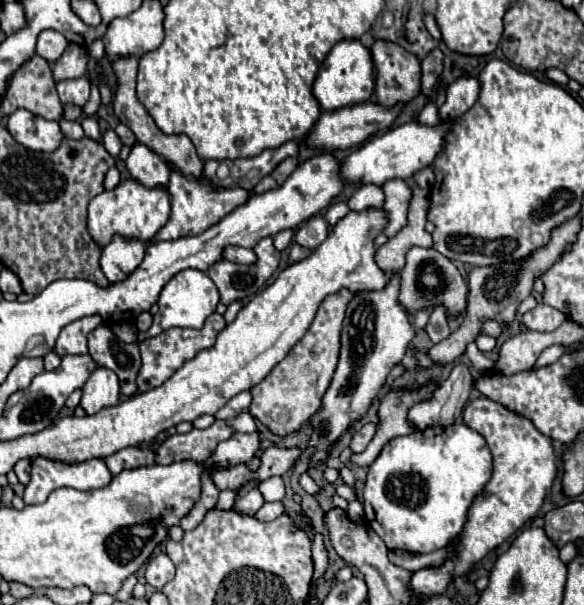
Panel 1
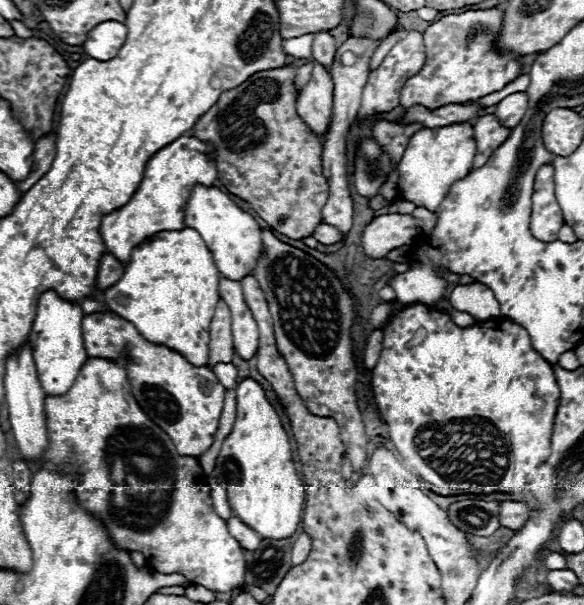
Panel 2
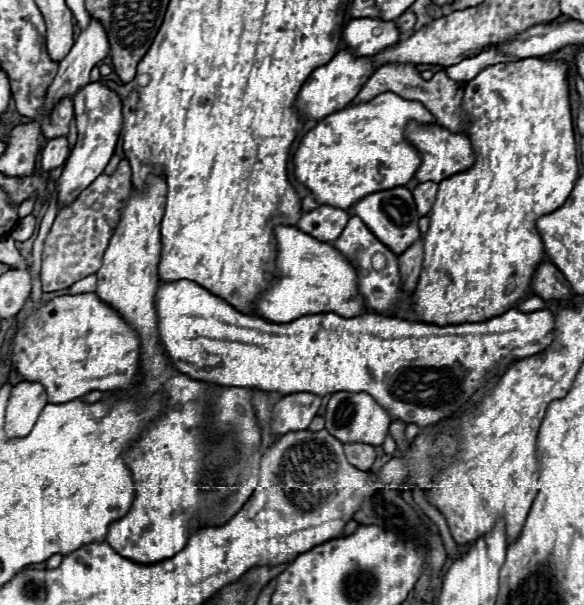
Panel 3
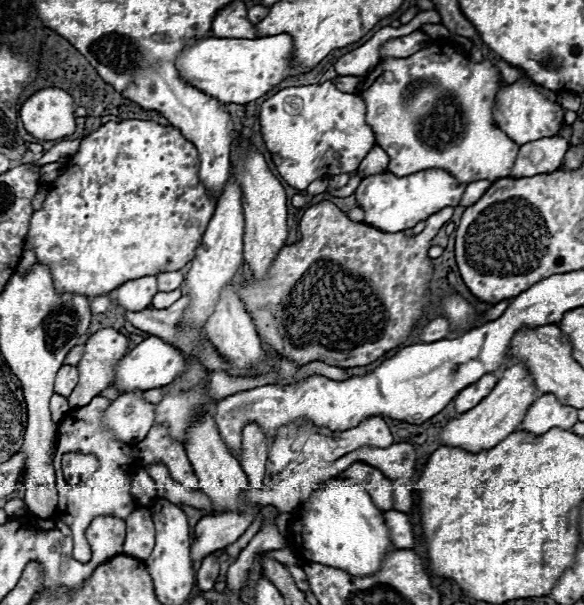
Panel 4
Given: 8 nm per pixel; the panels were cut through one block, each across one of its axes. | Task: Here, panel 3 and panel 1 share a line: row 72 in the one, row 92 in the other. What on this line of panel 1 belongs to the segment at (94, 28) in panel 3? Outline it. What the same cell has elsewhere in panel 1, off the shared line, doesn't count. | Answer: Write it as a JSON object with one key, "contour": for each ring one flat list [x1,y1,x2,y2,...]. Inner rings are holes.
{"contour":[[86,76,74,78,74,80,60,80,60,82,56,82,56,90,64,104,72,102,72,104,84,106,90,96,90,82]]}

